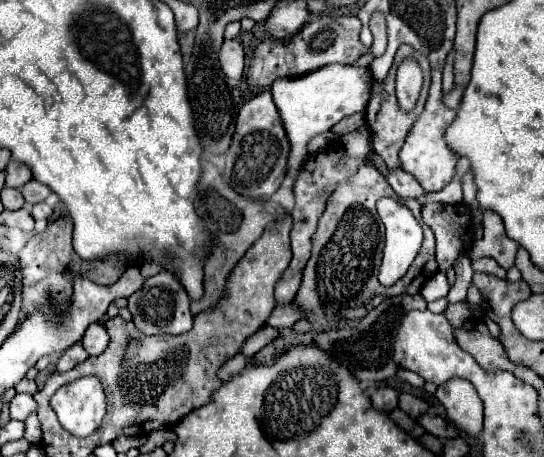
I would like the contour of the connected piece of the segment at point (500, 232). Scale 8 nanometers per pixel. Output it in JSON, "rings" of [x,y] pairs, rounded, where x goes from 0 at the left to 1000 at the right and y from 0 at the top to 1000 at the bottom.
{"rings":[[[890,464],[890,516],[886,525],[871,530],[864,569],[882,569],[897,560],[908,565],[926,591],[938,591],[945,582],[949,551],[952,534],[930,516],[923,477],[908,464]]]}

